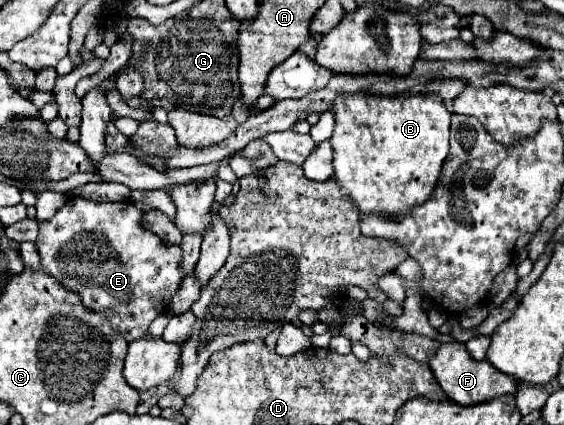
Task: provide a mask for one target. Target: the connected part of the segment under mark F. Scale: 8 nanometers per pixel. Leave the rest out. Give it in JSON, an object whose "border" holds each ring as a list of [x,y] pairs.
{"border":[[[439,343],[441,349],[437,349],[437,353],[433,353],[433,357],[429,357],[429,367],[433,369],[433,375],[437,377],[441,389],[445,391],[445,395],[451,401],[457,401],[459,405],[475,405],[475,403],[483,403],[495,397],[503,397],[503,395],[513,395],[517,391],[517,381],[505,373],[501,373],[499,369],[495,369],[493,365],[489,365],[489,361],[475,361],[471,359],[467,347],[463,343]]]}

